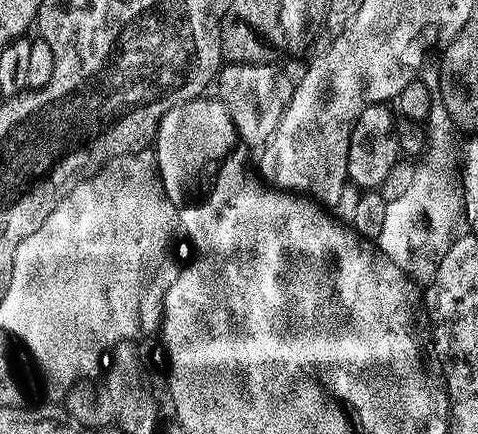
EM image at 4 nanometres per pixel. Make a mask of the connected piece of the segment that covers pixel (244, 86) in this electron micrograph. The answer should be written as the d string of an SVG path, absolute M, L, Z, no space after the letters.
M227 62L218 72L217 98L228 109L232 125L247 148L261 149L273 139L276 125L280 125L280 117L284 117L284 109L289 105L294 92L292 79L276 68L269 63Z

